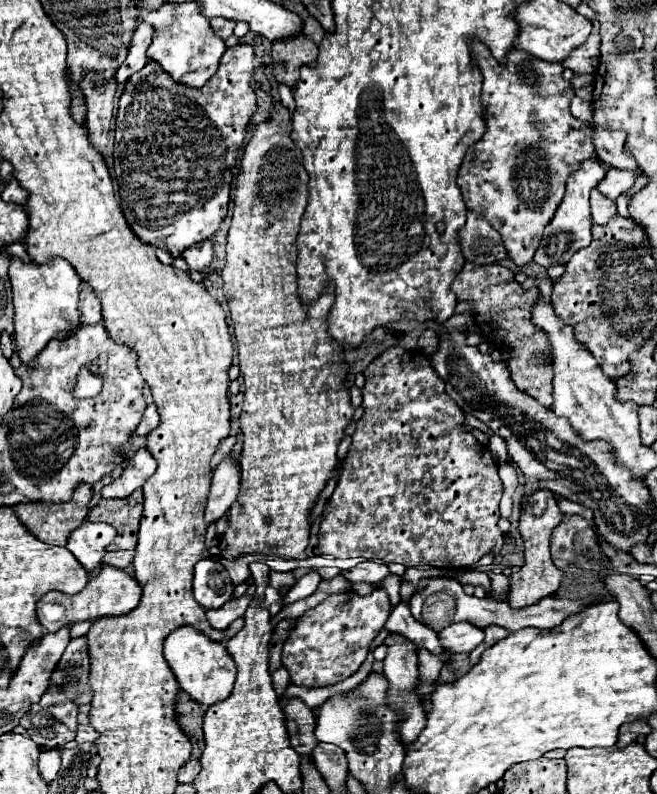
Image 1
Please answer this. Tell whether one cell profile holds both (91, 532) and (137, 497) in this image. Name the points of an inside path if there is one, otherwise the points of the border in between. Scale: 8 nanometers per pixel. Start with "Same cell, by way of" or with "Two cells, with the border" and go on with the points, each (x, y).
Two cells, with the border (91, 521), (108, 523), (116, 529), (117, 536), (115, 537), (114, 542), (112, 542), (106, 548), (106, 552)

